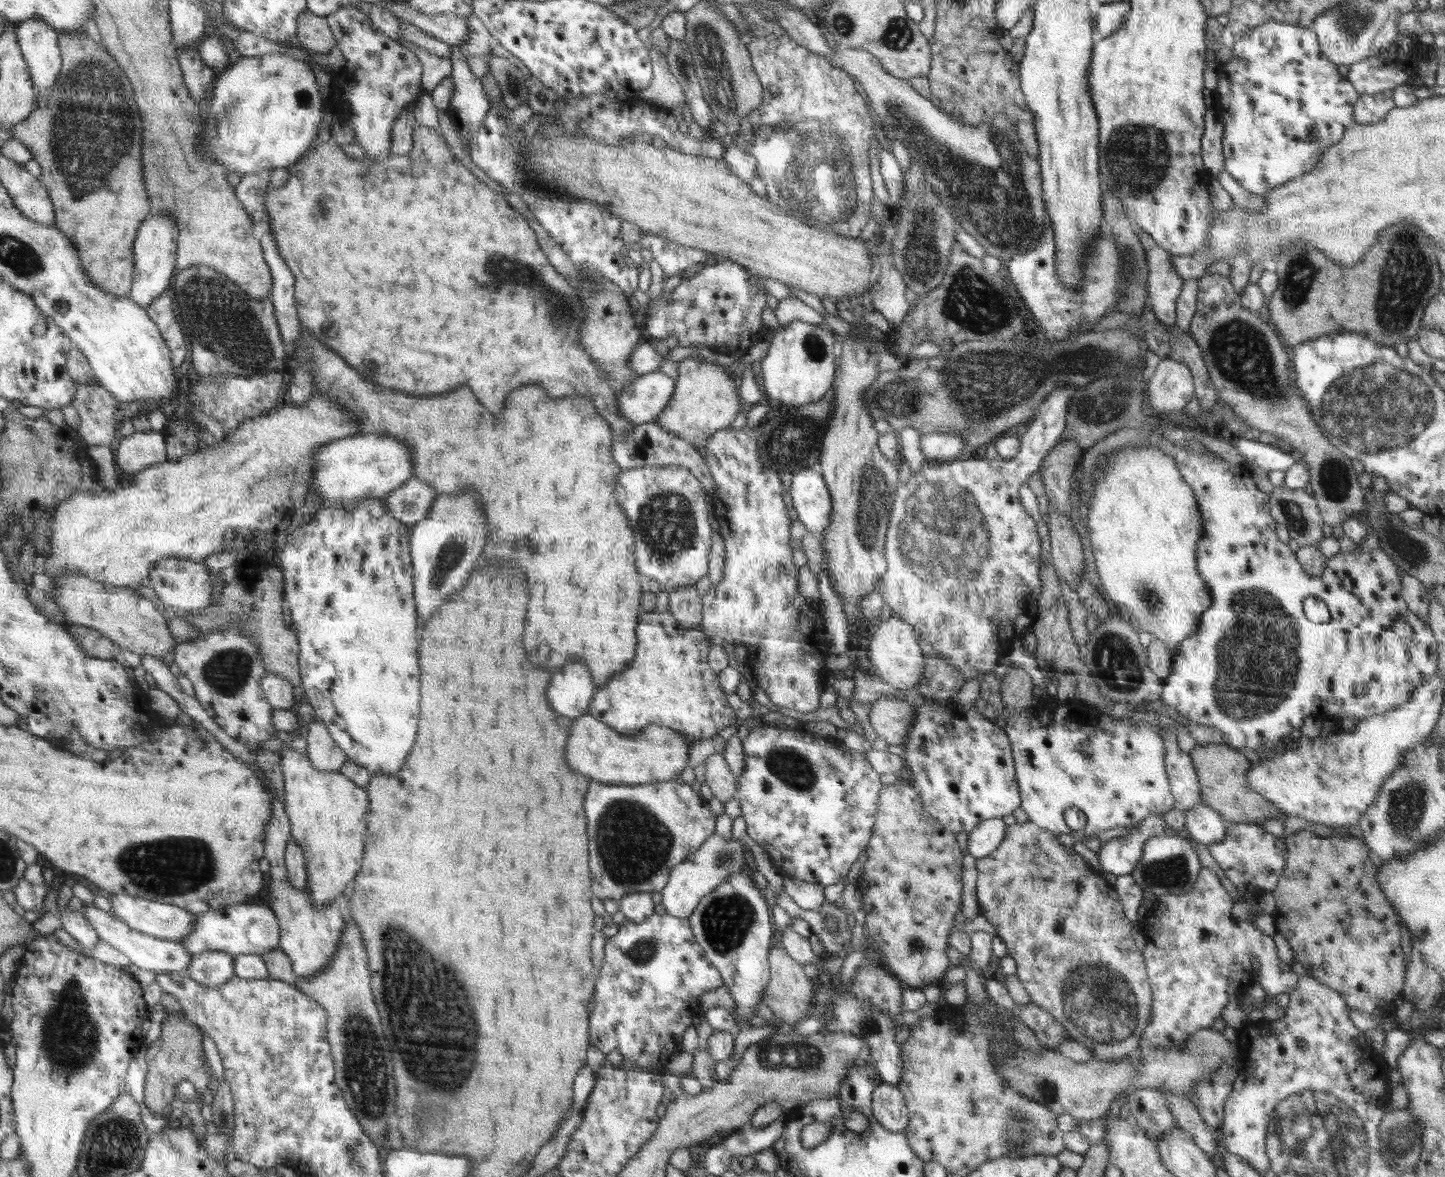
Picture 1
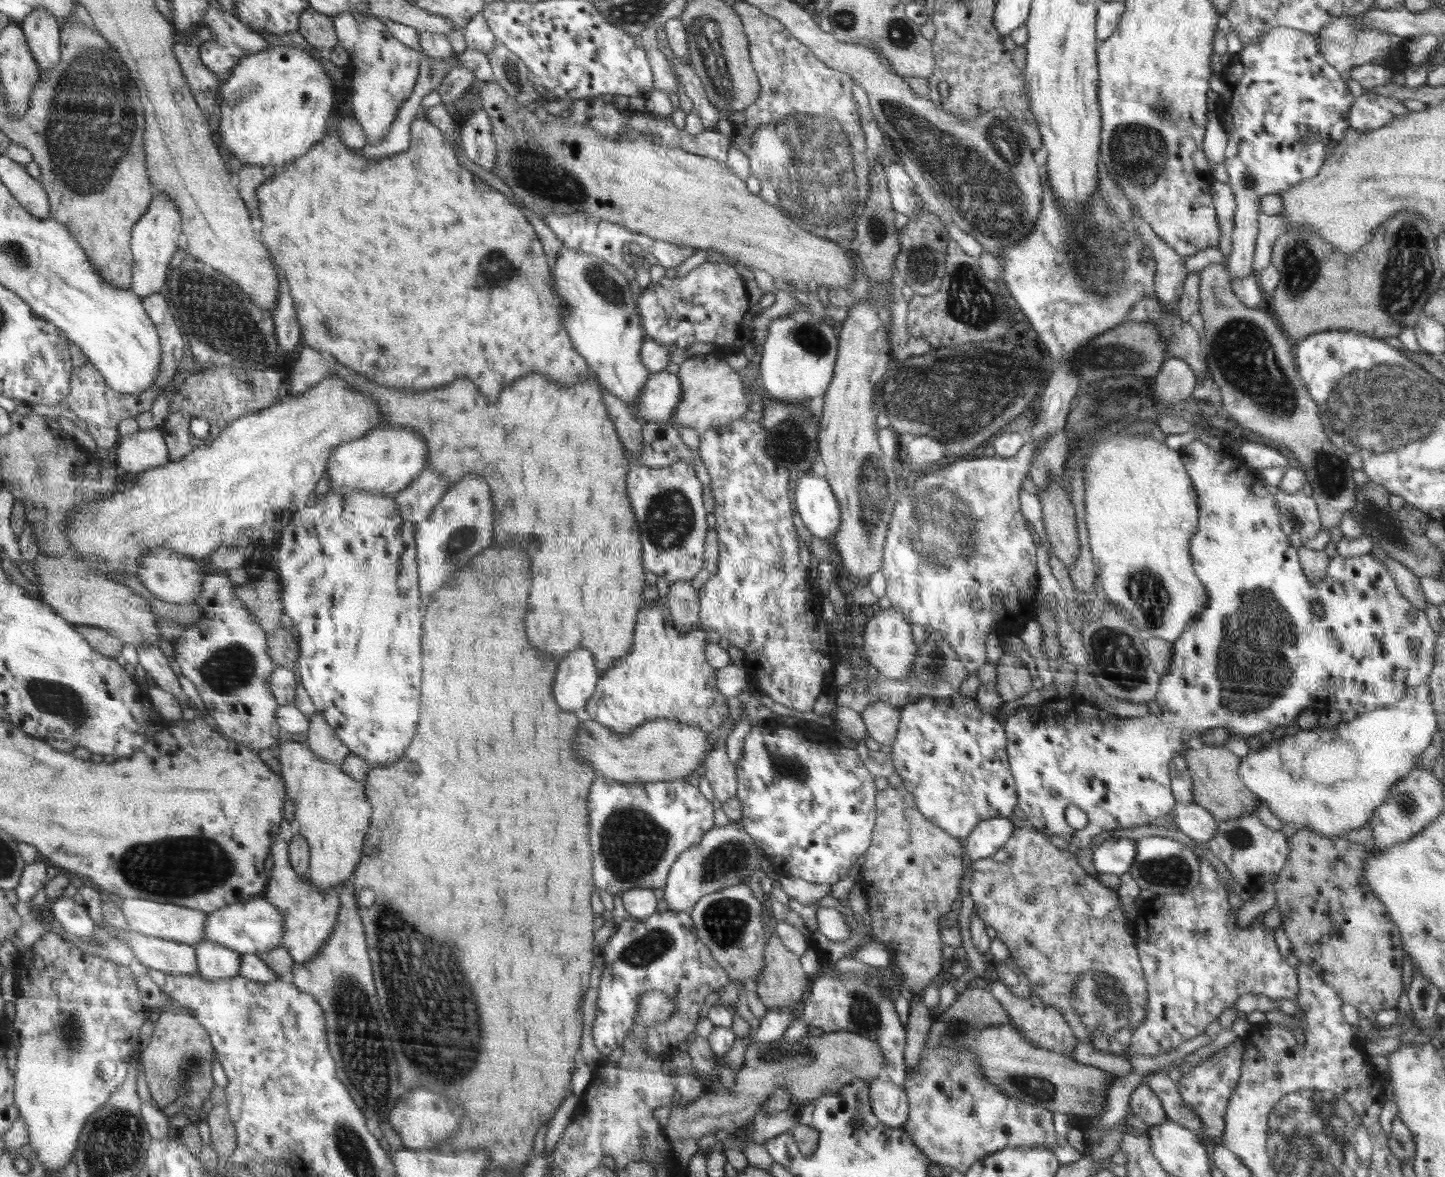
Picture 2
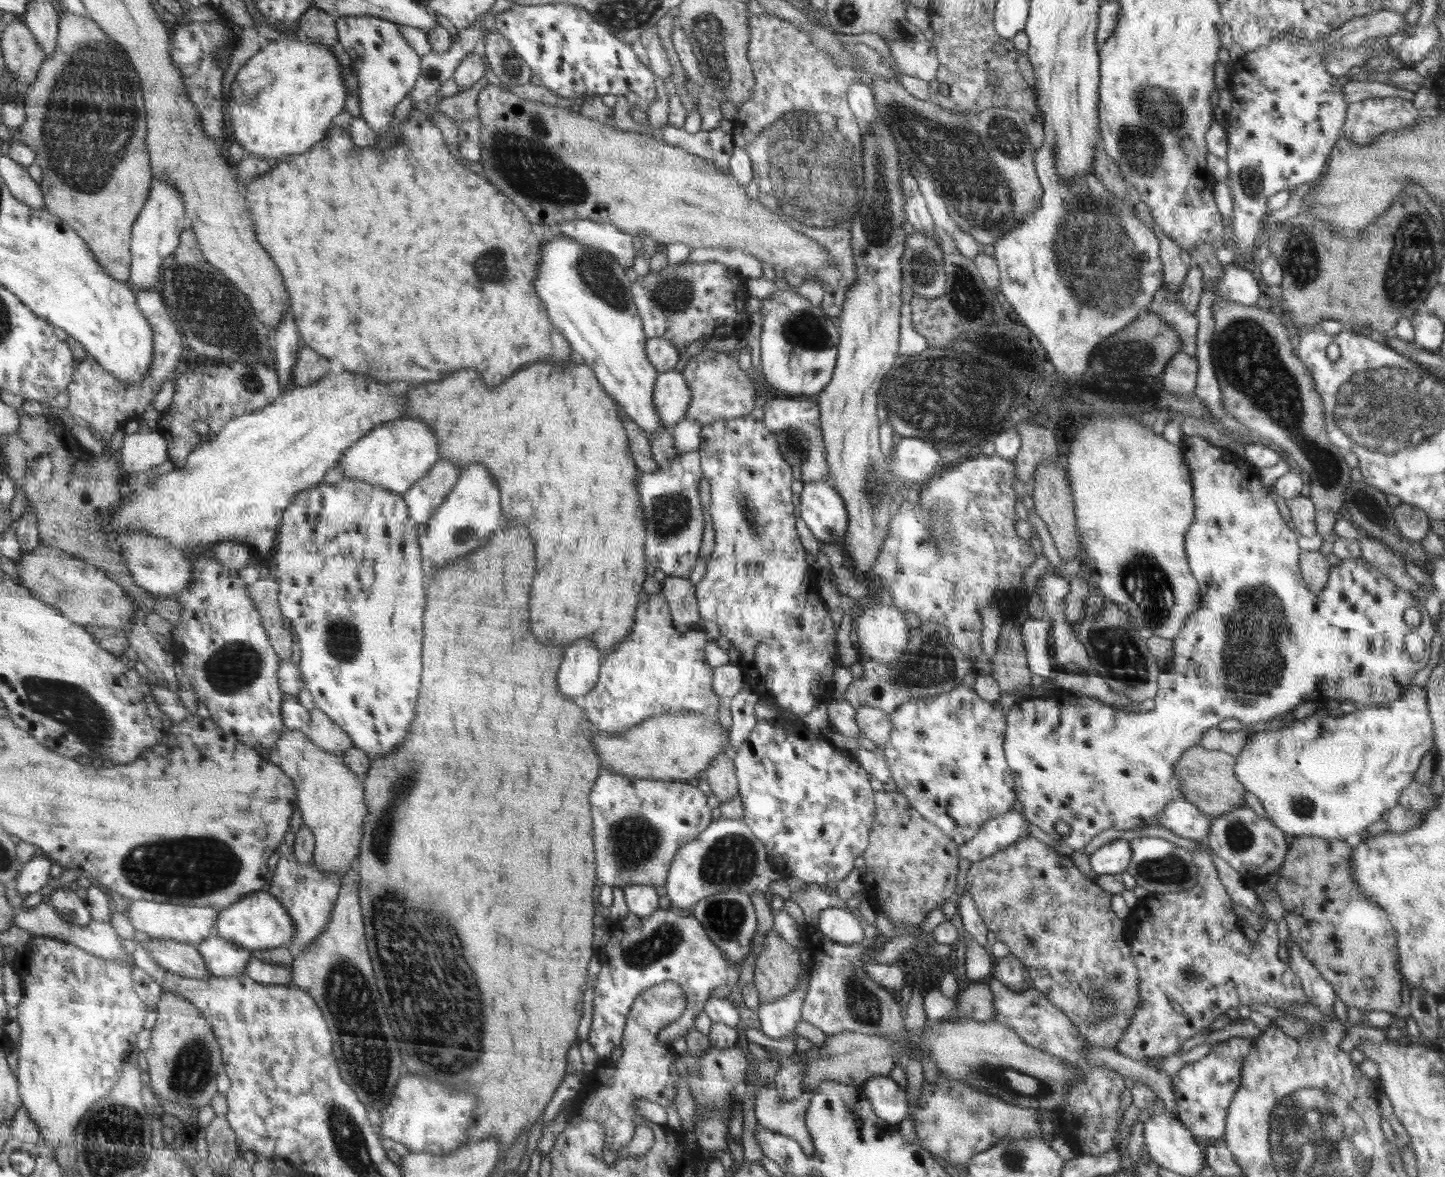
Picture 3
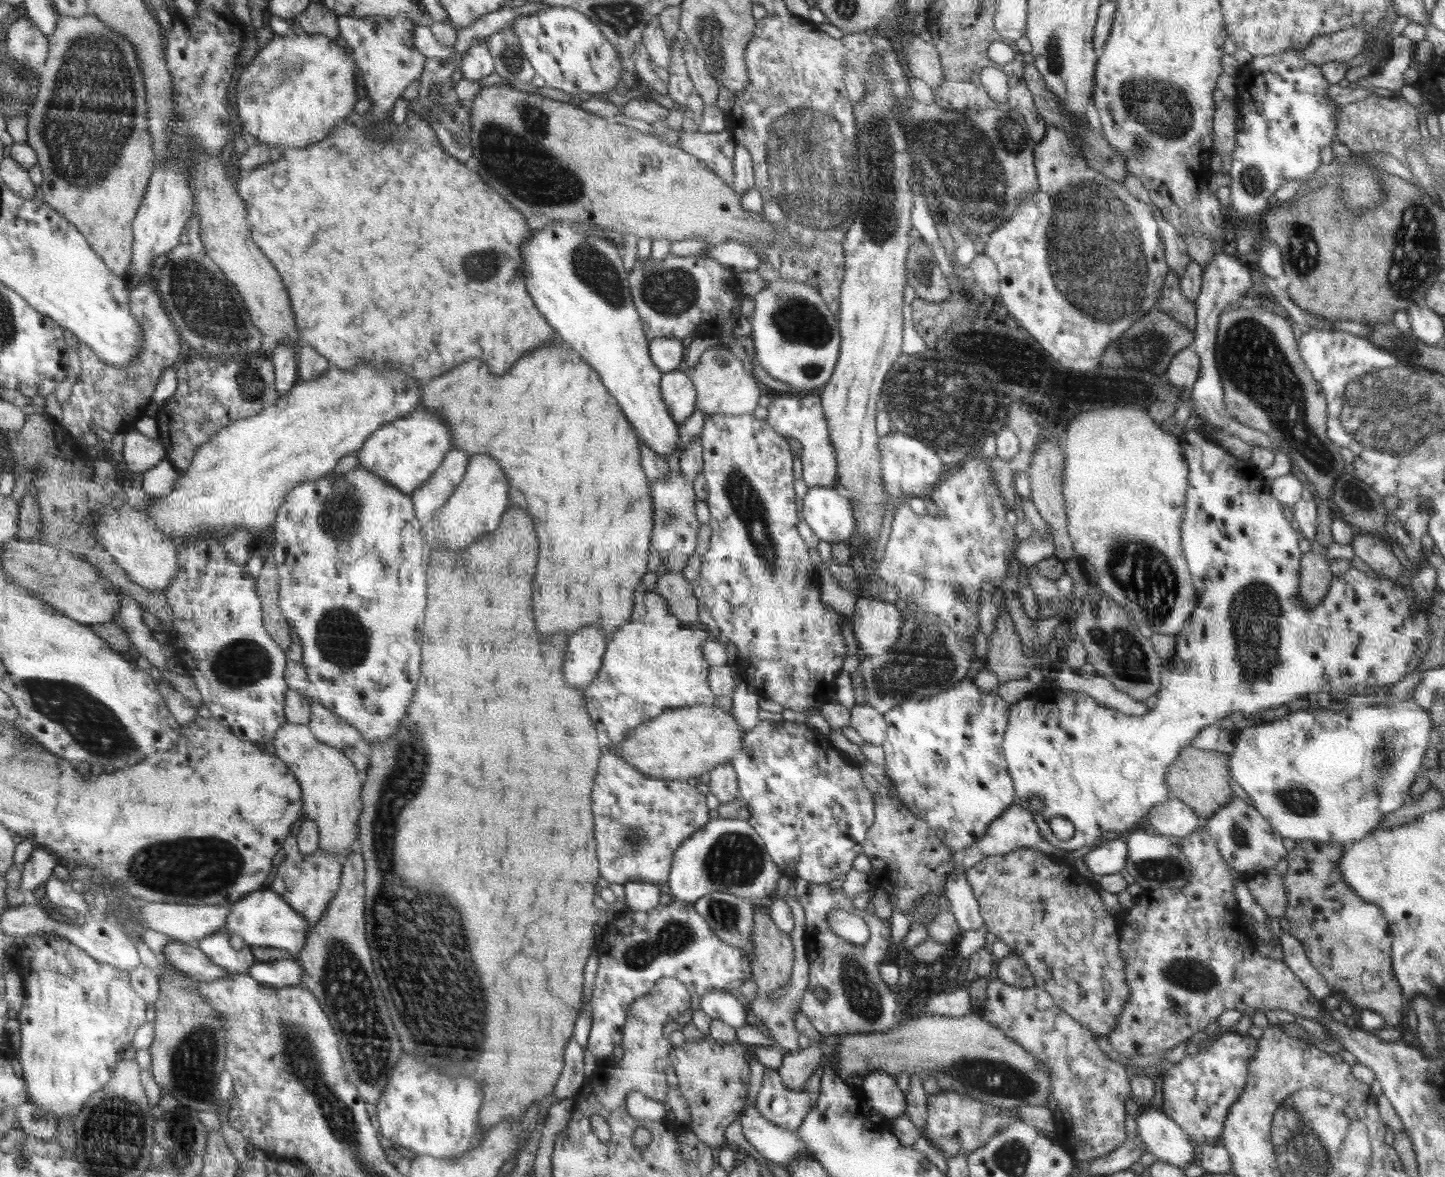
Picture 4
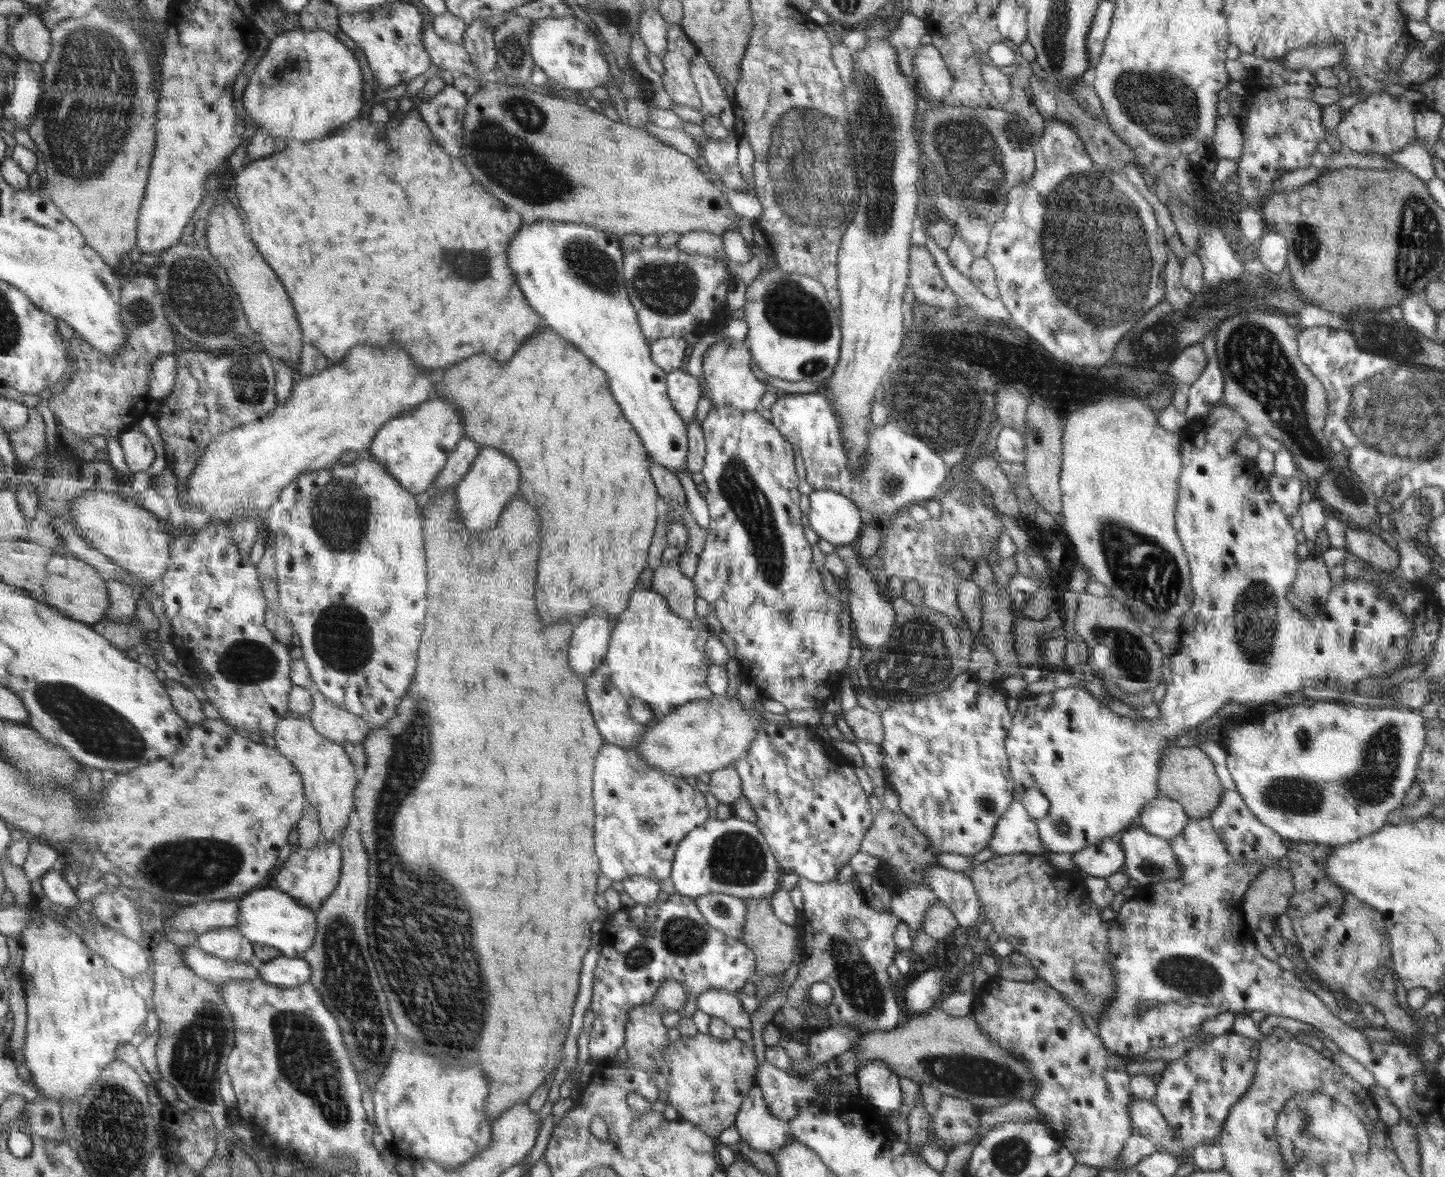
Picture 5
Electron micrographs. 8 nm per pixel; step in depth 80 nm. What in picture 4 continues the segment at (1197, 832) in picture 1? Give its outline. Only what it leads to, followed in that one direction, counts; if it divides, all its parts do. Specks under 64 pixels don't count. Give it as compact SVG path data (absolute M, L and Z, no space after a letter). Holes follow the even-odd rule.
M1171 797L1148 814L1148 826L1164 836L1185 837L1197 828L1206 826L1206 819L1200 818L1190 806Z

